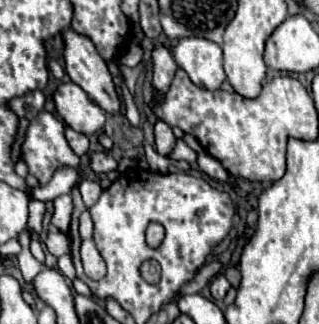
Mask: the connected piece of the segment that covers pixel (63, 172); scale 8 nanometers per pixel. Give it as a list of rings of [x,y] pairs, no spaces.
[[[61,167],[47,185],[37,187],[37,189],[31,189],[31,193],[33,193],[35,199],[51,201],[53,197],[59,197],[63,193],[69,193],[73,189],[73,185],[77,183],[77,179],[79,179],[79,173],[77,173],[75,167]]]

